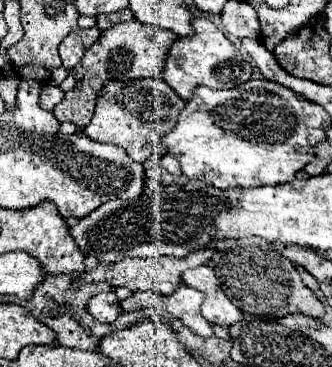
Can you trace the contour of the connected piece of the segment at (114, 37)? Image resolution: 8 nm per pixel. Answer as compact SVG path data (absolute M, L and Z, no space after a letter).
M138 20L130 22L118 22L116 26L104 30L100 38L84 52L82 60L78 62L76 70L76 86L64 94L64 100L54 108L56 118L60 122L74 122L78 128L88 126L94 106L96 106L96 96L102 88L104 80L134 80L134 78L162 78L164 76L164 60L178 36L172 30L166 28L156 28L150 24L142 24Z

